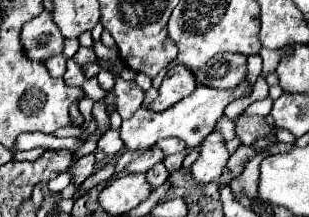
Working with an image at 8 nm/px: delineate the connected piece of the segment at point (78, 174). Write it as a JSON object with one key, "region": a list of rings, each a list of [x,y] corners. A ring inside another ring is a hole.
{"region":[[[84,155],[84,157],[80,157],[80,159],[72,165],[72,169],[70,169],[72,185],[82,185],[92,173],[94,173],[94,155]]]}

